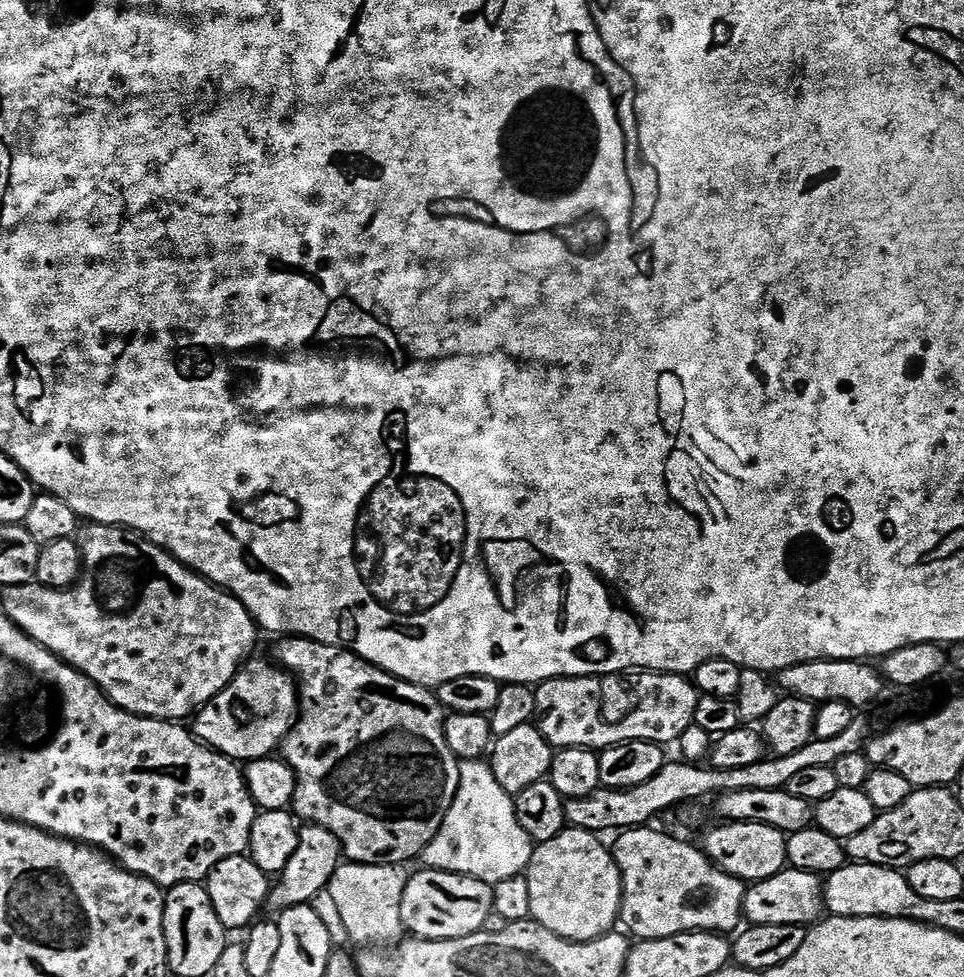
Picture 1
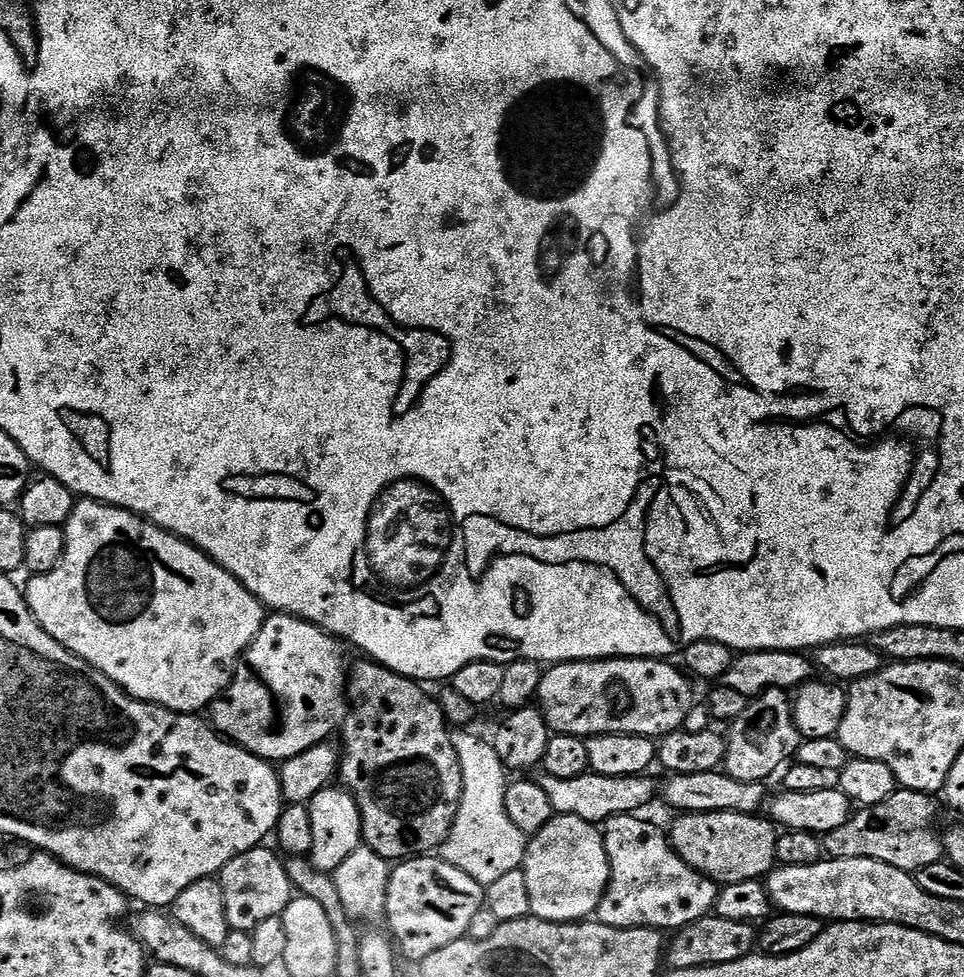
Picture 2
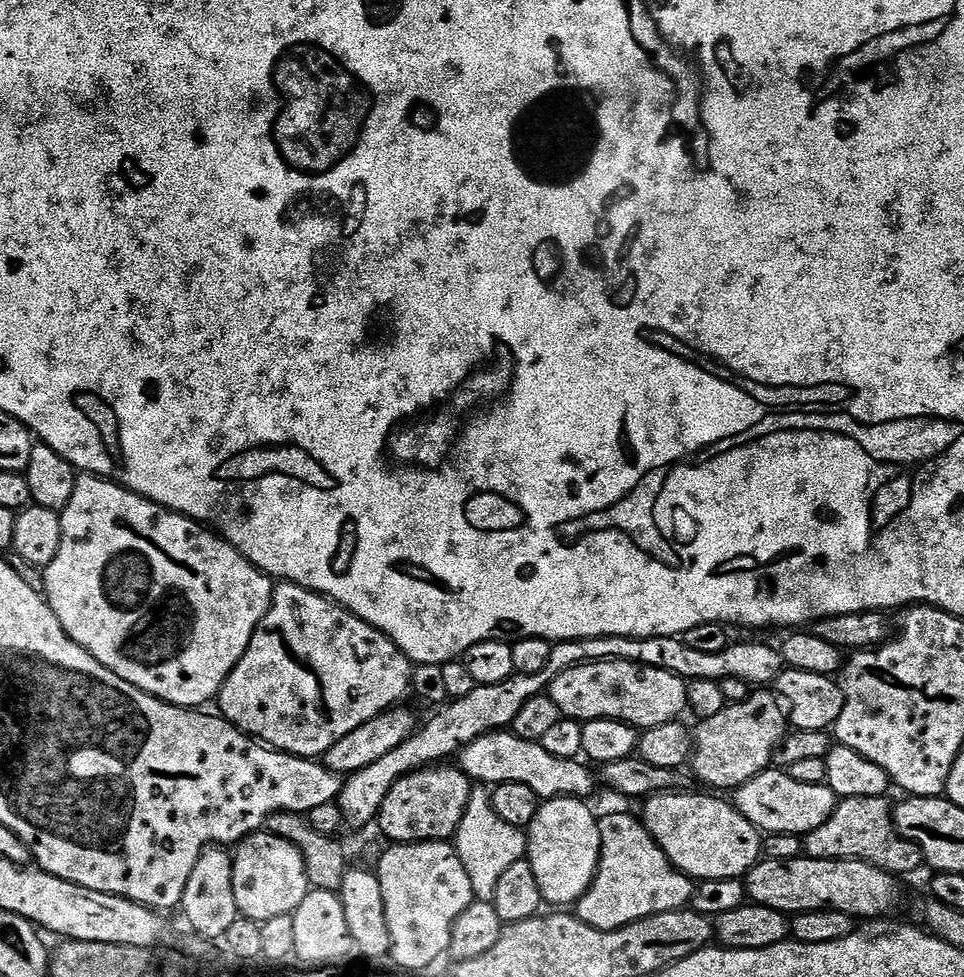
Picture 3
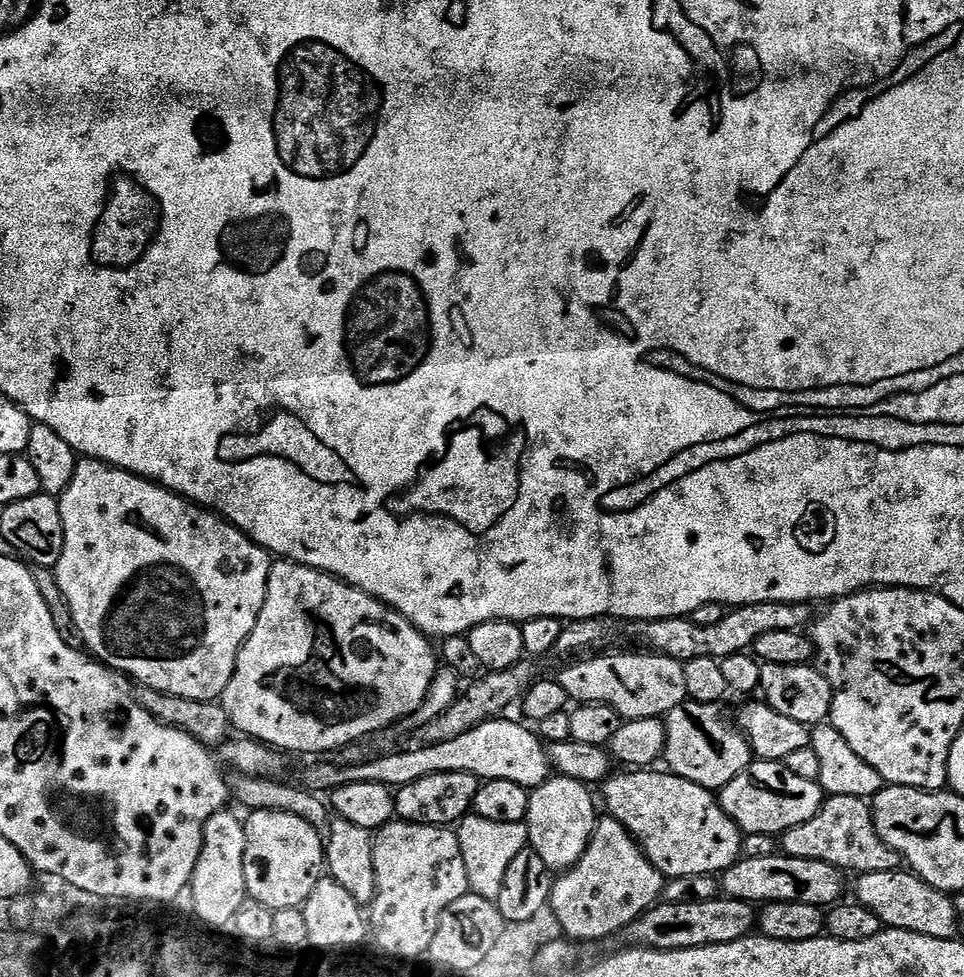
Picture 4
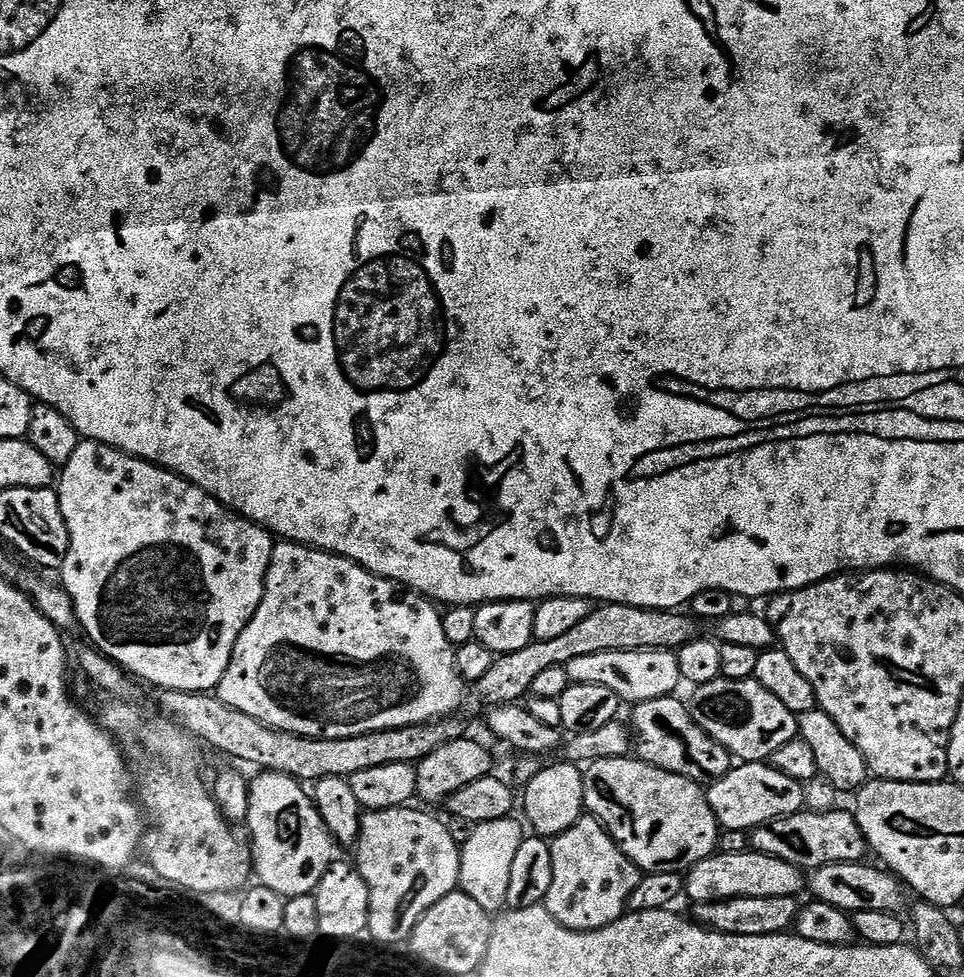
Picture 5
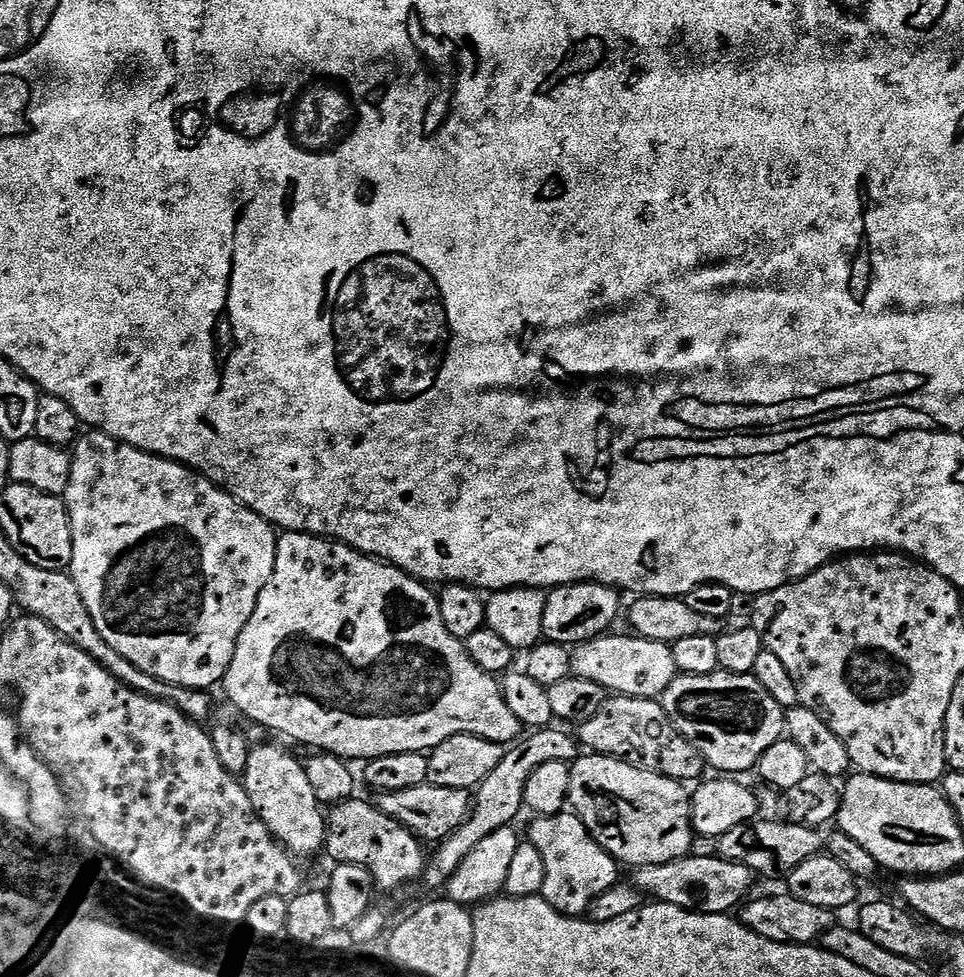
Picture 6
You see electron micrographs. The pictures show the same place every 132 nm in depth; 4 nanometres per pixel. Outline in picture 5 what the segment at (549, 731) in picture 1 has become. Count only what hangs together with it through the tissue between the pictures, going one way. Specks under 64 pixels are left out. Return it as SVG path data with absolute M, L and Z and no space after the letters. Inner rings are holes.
M659 648L653 652L607 652L606 654L586 654L586 658L574 658L566 665L568 679L573 684L593 684L607 686L614 690L621 701L639 702L657 700L673 695L676 687L682 684L678 670L676 652Z

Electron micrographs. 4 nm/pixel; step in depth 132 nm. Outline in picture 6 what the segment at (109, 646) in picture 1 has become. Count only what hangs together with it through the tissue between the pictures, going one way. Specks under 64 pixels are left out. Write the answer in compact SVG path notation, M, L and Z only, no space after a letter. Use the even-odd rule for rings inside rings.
M92 430L89 436L88 433L81 435L76 441L72 461L72 481L68 483L66 503L68 515L72 518L72 533L75 536L70 571L75 576L76 586L81 592L85 594L104 592L104 620L116 631L107 633L108 645L118 650L129 662L136 664L144 672L169 684L197 690L209 690L208 688L214 687L215 684L217 687L228 672L238 638L246 622L250 622L266 582L270 582L274 574L278 539L278 532L274 525L265 516L260 516L252 508L247 508L211 475L190 468L187 464L181 464L179 460L168 460L165 456L144 452L103 430Z

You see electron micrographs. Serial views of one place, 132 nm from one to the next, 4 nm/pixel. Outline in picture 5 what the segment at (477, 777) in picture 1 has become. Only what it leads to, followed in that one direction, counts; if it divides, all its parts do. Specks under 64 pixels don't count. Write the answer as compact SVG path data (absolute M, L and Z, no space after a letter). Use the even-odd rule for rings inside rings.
M516 818L498 822L482 822L471 829L468 841L463 841L460 849L460 887L482 910L489 914L500 914L508 908L510 890L510 869L514 857L518 855L518 846L526 838L526 828ZM524 828L525 832L524 832Z

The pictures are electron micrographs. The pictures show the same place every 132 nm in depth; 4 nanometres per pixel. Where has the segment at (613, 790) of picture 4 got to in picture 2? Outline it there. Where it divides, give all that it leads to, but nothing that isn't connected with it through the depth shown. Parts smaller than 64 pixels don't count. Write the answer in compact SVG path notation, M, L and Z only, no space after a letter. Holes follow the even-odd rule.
M733 812L714 814L680 814L670 831L670 843L678 855L694 870L723 886L734 882L760 880L767 877L776 862L778 828L771 819L759 820L759 815Z

